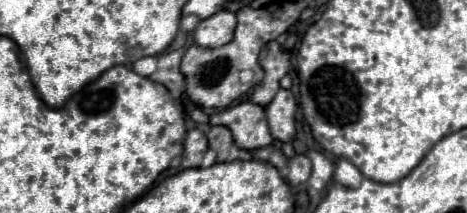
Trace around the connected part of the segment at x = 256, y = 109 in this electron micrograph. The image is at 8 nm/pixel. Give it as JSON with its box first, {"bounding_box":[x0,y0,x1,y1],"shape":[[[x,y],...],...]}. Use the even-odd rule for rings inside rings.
{"bounding_box":[209,102,273,150],"shape":[[[243,102],[223,112],[215,112],[209,116],[209,124],[229,128],[237,148],[241,150],[257,150],[273,142],[265,120],[265,108],[253,102]]]}

